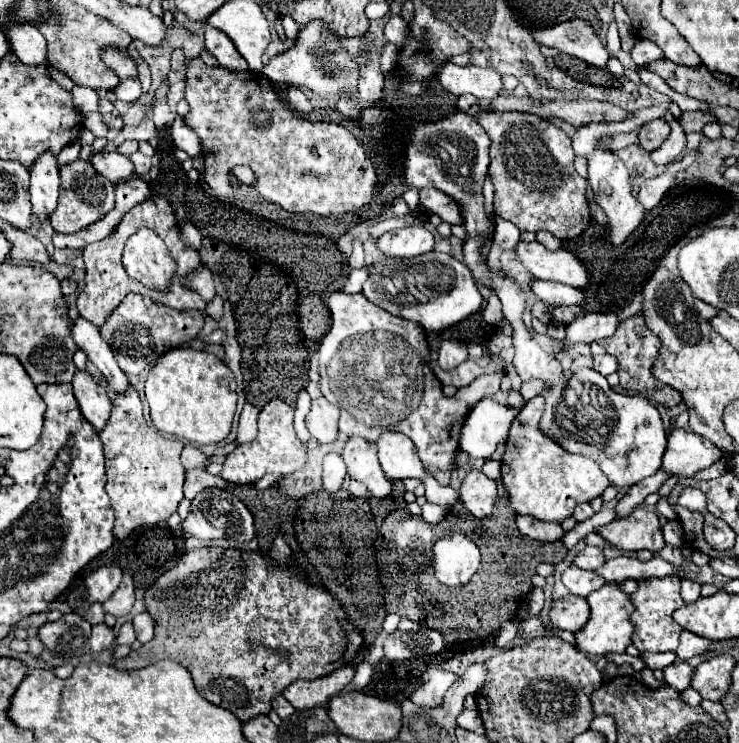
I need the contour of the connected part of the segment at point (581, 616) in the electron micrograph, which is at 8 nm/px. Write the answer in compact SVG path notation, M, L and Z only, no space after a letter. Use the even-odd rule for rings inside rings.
M567 594L559 600L553 600L553 606L549 610L549 620L561 630L577 632L589 620L589 604L585 598Z

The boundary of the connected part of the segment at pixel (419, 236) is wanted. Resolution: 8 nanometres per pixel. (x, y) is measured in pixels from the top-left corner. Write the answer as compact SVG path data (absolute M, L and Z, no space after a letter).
M425 226L391 230L379 238L379 250L385 256L399 256L399 258L411 258L431 252L433 244L435 244L433 232L427 230Z

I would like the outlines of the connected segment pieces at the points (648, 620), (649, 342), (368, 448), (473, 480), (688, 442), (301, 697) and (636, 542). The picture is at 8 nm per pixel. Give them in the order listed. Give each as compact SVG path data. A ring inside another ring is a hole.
M667 576L667 578L645 578L637 582L637 590L629 596L635 610L631 614L631 622L635 622L635 638L633 644L641 652L667 652L677 650L679 646L679 634L681 626L673 620L673 612L681 608L685 602L679 594L681 590L681 578L679 576Z
M641 314L621 322L617 326L615 334L609 336L609 338L603 338L599 344L607 350L607 354L613 354L619 360L617 374L619 374L621 386L625 390L633 390L633 392L637 392L637 394L641 394L641 396L645 396L649 400L655 400L657 404L661 404L665 408L677 406L681 402L681 394L677 390L673 390L671 386L661 384L657 378L651 376L651 366L653 366L653 362L655 362L655 358L659 354L659 338L653 332L647 330Z
M351 436L341 456L347 464L347 474L353 480L365 484L369 494L373 494L375 498L385 498L391 494L391 482L385 478L377 462L375 442L367 442L365 438Z
M471 470L459 490L459 500L463 506L475 516L475 518L485 518L493 512L497 498L497 484L495 480L487 478L479 470Z
M675 428L669 434L667 450L663 454L663 468L673 472L675 476L687 478L697 470L709 468L723 458L723 450L719 450L707 438L701 438L693 432Z
M347 664L319 680L297 680L283 692L283 696L297 710L317 708L327 704L333 696L337 696L353 680L353 676L355 676L355 668Z
M635 506L635 510L627 514L627 518L599 526L597 534L619 550L657 552L665 546L659 518L653 510L647 510L647 506Z

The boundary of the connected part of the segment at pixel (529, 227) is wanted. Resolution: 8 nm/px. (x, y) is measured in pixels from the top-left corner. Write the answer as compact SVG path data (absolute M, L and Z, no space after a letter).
M485 112L477 122L491 136L491 164L489 172L495 186L495 214L513 222L521 232L547 230L559 240L577 238L589 224L589 206L585 198L585 178L575 172L571 138L545 118L527 112Z

